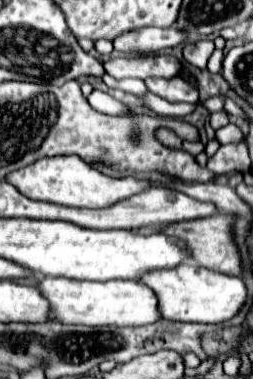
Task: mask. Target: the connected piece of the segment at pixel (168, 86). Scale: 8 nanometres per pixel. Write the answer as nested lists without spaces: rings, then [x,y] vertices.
[[[173,77],[173,79],[145,79],[145,85],[151,93],[171,101],[171,103],[197,103],[199,101],[199,93],[189,87],[187,83],[183,83],[181,77]]]

